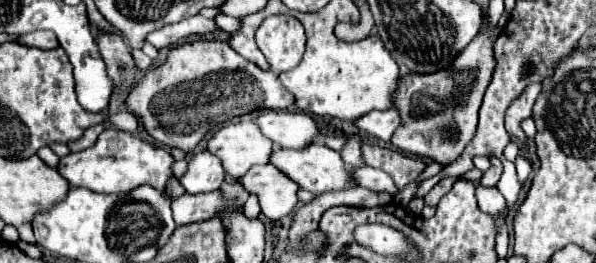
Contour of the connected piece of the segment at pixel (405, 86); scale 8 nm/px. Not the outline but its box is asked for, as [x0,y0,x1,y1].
[391,16,499,166]

